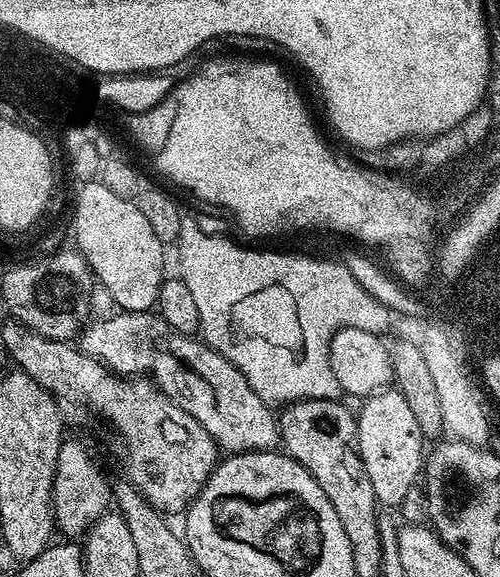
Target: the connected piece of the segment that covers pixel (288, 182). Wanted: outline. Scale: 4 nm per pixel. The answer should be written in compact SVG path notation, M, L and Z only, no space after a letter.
M204 62L203 68L196 75L191 75L187 80L176 86L173 94L177 99L177 117L173 120L169 137L165 145L157 152L159 158L159 171L167 179L172 179L179 187L192 191L199 199L212 203L215 207L224 207L235 214L239 227L247 235L279 235L282 231L332 231L335 235L348 235L356 244L365 242L365 201L381 201L381 187L379 177L373 168L349 169L345 173L337 167L337 161L333 161L336 152L327 148L325 140L319 136L317 128L311 124L311 115L299 96L299 91L283 76L279 67L271 63L211 63Z

